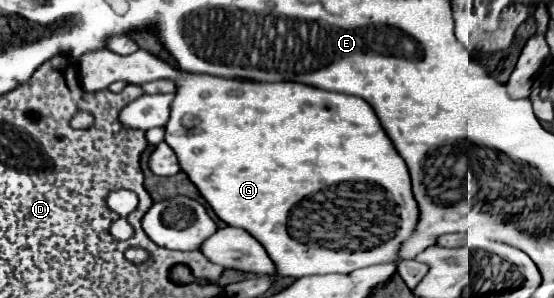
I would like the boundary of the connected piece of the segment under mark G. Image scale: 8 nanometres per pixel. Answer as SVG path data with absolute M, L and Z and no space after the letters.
M106 50L106 52L90 52L88 56L80 58L78 82L80 82L82 90L86 90L86 92L104 90L116 80L150 82L150 80L160 80L160 78L170 78L170 80L176 80L176 84L178 84L178 92L176 92L176 98L174 98L174 104L170 110L170 120L166 124L166 138L164 140L172 146L172 150L176 152L176 156L180 160L182 170L196 184L196 188L200 190L204 200L216 212L216 216L222 218L228 226L238 226L238 228L248 230L268 250L268 254L276 262L276 268L278 268L276 274L290 274L290 276L300 278L300 276L310 276L310 274L330 274L330 272L340 272L340 270L356 270L356 268L396 260L400 244L406 238L410 238L412 228L418 226L420 210L418 210L418 202L414 200L414 194L412 194L408 166L402 160L402 156L396 152L392 140L388 138L388 134L384 132L384 128L376 116L376 112L372 110L372 106L366 100L362 100L358 96L350 96L350 94L328 92L328 90L314 88L314 86L300 84L300 82L242 82L242 80L226 80L226 78L216 78L216 76L204 76L204 74L184 74L184 72L172 68L170 64L166 64L164 60L152 56L146 50L138 50L130 56L120 56L120 54Z

